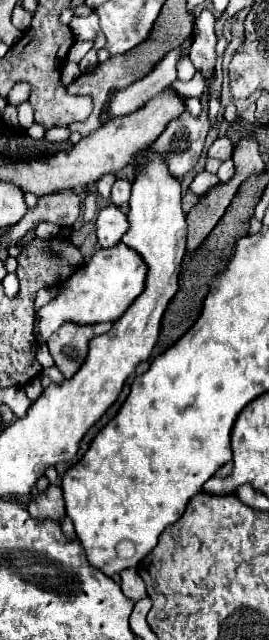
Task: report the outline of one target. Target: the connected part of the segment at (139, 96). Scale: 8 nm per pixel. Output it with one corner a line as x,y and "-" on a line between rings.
176,48
172,52
168,52
158,64
156,68
152,68
152,72
148,72
148,76
144,76
142,80
136,80
132,86
118,90
112,98
110,104
110,116
126,116
136,112
138,108
142,108
142,104
146,104
150,98
154,98
156,94
160,94
164,88
170,86
170,82
174,82
176,76
176,64
180,62
182,56
188,56
190,48

